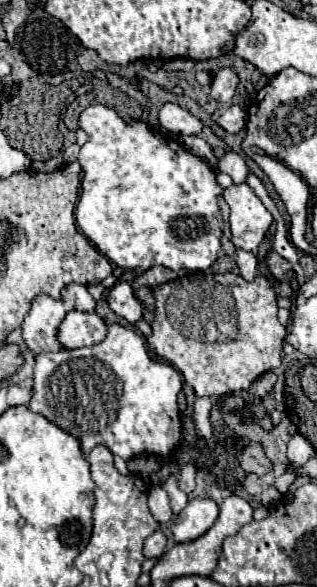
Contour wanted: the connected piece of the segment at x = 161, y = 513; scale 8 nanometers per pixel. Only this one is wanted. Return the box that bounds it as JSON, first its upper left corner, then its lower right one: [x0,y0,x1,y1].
[149,487,171,523]

